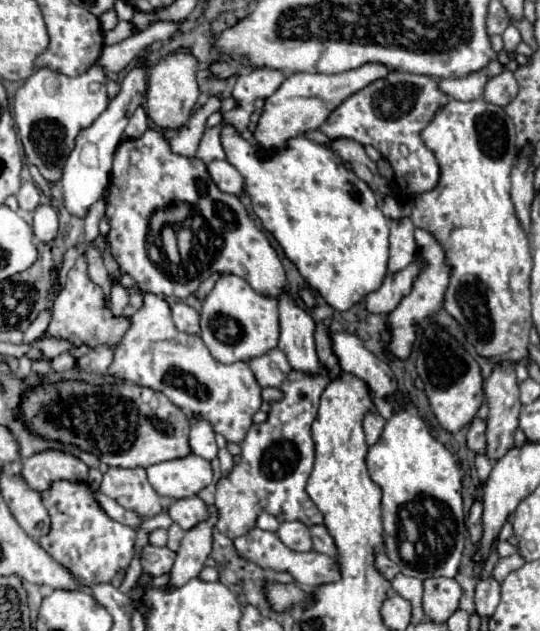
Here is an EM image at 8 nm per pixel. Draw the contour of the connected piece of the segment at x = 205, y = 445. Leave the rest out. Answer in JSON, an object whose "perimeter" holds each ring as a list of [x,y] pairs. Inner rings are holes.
{"perimeter":[[[195,417],[195,423],[191,425],[191,435],[189,435],[189,445],[191,445],[191,451],[207,461],[213,461],[217,457],[217,443],[215,443],[215,431],[213,427]]]}

